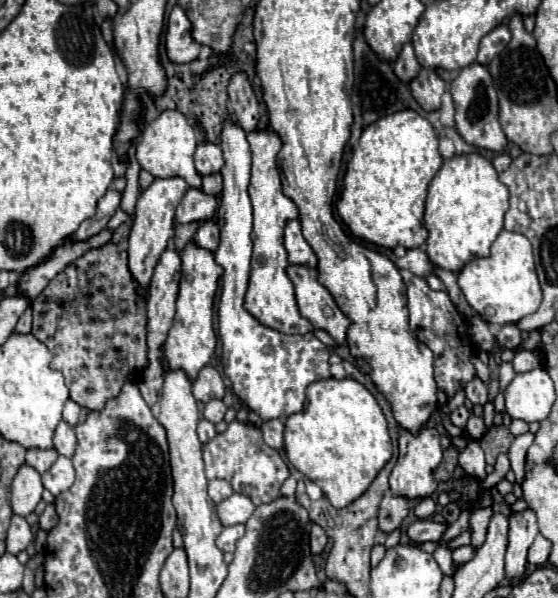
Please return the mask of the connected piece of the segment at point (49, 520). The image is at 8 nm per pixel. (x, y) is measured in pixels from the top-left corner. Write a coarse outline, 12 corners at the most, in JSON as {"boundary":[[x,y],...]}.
{"boundary":[[48,504],[40,516],[40,528],[50,532],[58,518],[54,504]]}

